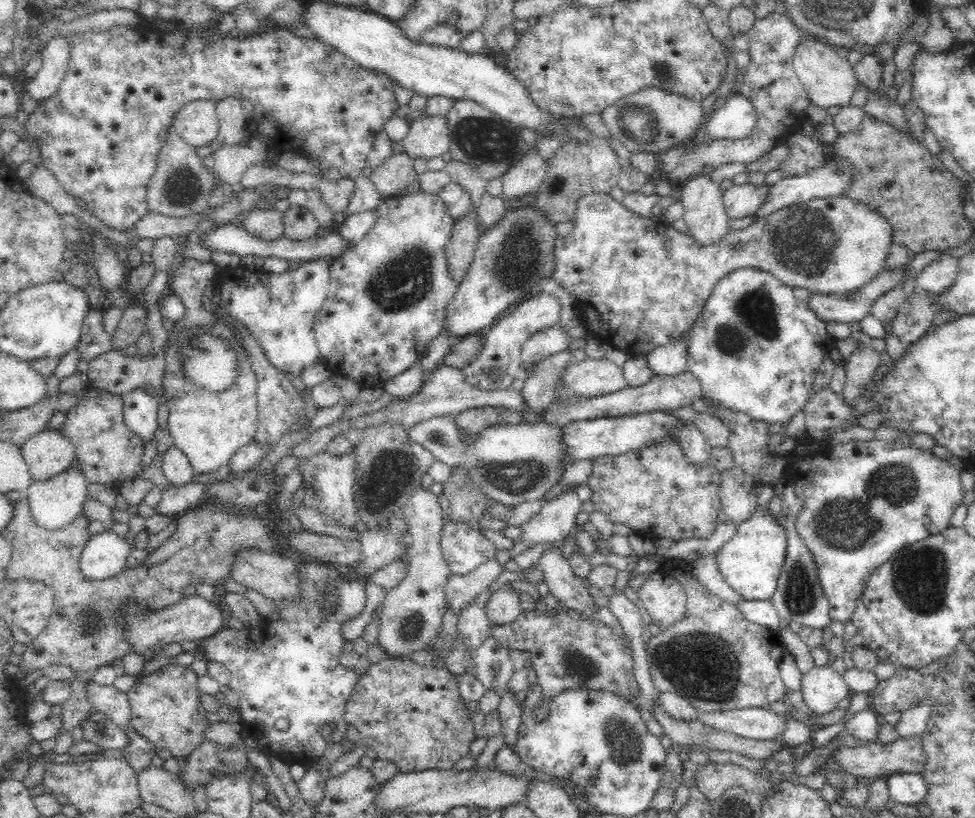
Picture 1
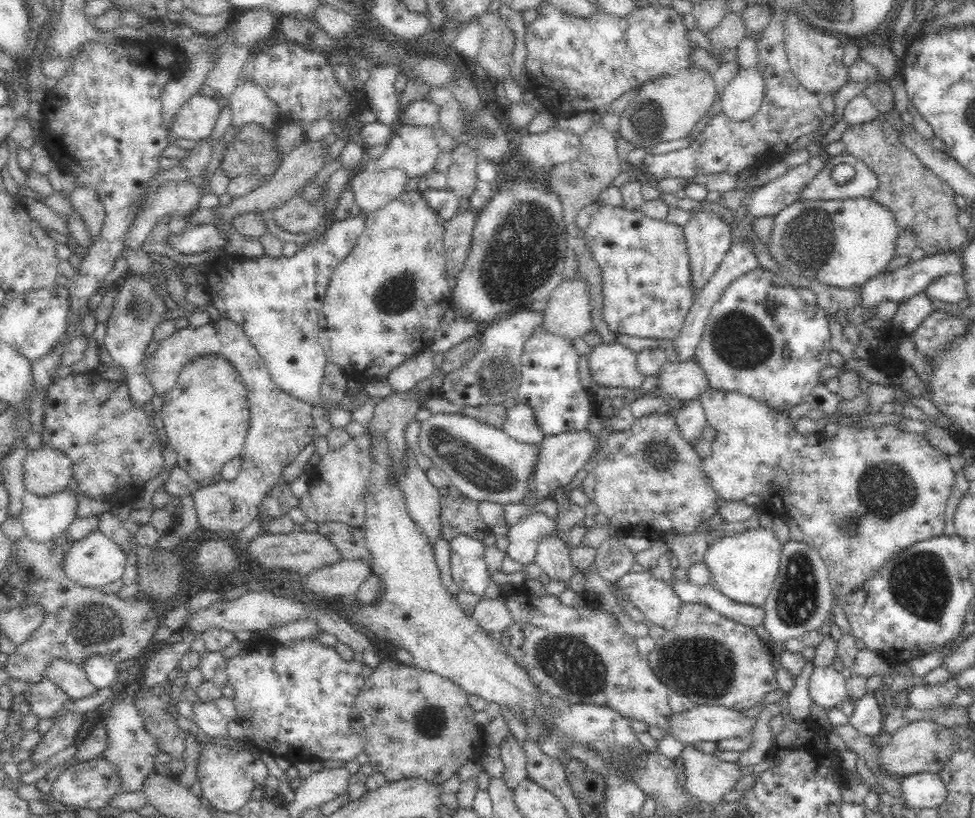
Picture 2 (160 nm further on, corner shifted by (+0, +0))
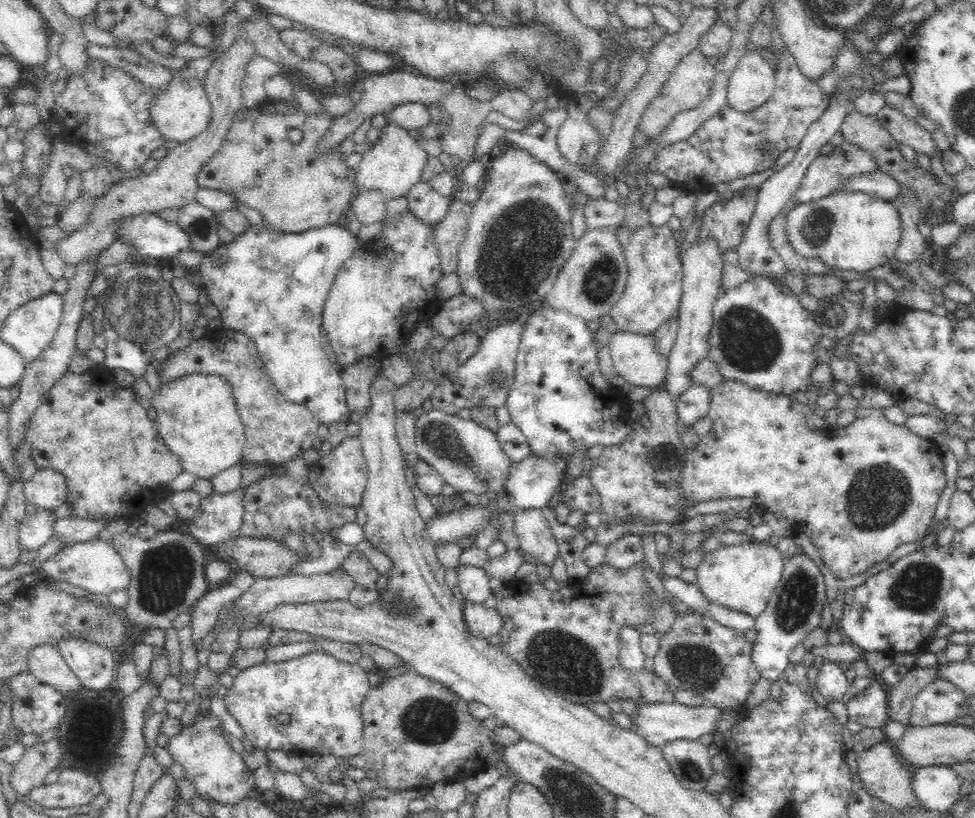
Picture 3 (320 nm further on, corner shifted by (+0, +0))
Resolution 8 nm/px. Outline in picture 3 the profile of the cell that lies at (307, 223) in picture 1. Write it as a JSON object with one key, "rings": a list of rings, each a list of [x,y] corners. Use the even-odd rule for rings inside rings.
{"rings":[[[294,98],[277,100],[276,106],[270,106],[270,110],[267,111],[246,109],[237,113],[232,126],[229,126],[224,136],[222,146],[199,170],[197,183],[200,187],[221,190],[246,206],[255,208],[264,224],[281,233],[301,233],[337,223],[340,216],[349,211],[351,201],[354,199],[355,171],[346,165],[346,157],[341,155],[339,144],[330,148],[328,152],[315,150],[318,141],[327,133],[334,118],[326,113],[309,116]],[[292,128],[302,131],[300,142],[295,143],[288,137],[288,132]]]}

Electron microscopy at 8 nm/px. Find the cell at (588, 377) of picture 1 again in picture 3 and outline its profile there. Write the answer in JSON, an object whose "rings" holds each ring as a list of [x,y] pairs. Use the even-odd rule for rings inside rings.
{"rings":[[[621,331],[609,339],[610,355],[616,372],[626,381],[628,389],[634,391],[646,388],[658,388],[665,383],[669,357],[664,357],[656,349],[654,333],[644,335]]]}

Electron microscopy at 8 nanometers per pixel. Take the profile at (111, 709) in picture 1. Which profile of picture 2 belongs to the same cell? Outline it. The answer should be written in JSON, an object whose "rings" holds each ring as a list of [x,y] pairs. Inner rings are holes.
{"rings":[[[52,658],[46,664],[44,676],[59,686],[69,699],[86,698],[97,691],[96,687],[88,681],[82,666],[79,667],[77,664],[61,658]]]}

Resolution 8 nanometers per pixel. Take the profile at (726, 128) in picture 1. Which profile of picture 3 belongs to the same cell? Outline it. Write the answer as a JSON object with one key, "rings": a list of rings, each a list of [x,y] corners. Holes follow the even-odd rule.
{"rings":[[[753,47],[749,48],[729,76],[729,109],[740,115],[762,106],[776,90],[775,74],[775,68]]]}

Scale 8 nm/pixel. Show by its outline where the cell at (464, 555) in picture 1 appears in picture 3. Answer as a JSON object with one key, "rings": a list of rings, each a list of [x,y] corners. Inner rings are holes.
{"rings":[[[470,565],[456,569],[463,600],[478,604],[484,602],[492,594],[484,569]]]}

